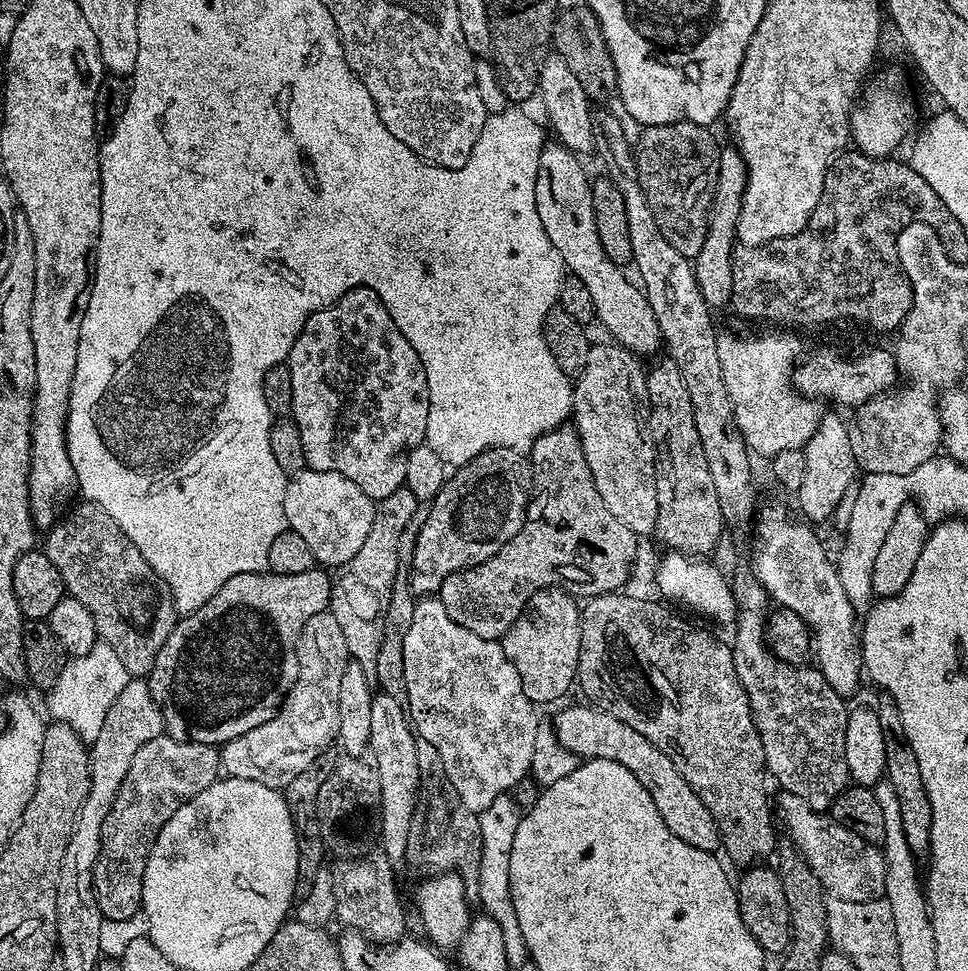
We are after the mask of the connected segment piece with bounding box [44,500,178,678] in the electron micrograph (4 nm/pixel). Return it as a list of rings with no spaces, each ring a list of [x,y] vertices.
[[[84,500],[80,505],[78,504],[67,511],[63,518],[47,531],[45,556],[62,575],[67,595],[81,602],[82,606],[90,611],[97,637],[110,652],[117,655],[129,677],[147,677],[148,672],[153,668],[158,650],[172,633],[178,619],[178,611],[169,595],[160,594],[159,579],[146,562],[143,551],[129,543],[125,532],[114,521],[113,516],[92,501]]]

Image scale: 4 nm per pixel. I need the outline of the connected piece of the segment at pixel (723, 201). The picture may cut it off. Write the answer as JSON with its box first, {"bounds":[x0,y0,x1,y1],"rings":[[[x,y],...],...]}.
{"bounds":[694,147,748,310],"rings":[[[725,147],[720,154],[716,192],[712,194],[712,208],[709,210],[708,229],[702,250],[694,259],[696,281],[702,298],[709,309],[717,310],[732,298],[732,252],[738,246],[736,227],[744,201],[744,191],[748,185],[748,168],[735,147]]]}

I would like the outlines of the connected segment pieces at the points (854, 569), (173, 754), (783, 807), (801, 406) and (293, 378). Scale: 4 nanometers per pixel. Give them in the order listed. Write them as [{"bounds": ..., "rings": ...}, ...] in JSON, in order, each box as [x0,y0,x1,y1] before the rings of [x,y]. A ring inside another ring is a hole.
[{"bounds":[836,472,909,616],"rings":[[[870,472],[859,481],[859,484],[855,489],[856,496],[848,516],[847,537],[838,558],[836,557],[836,565],[843,592],[850,599],[852,608],[858,616],[866,616],[872,610],[872,600],[874,601],[871,574],[876,555],[882,547],[898,510],[909,499],[905,495],[904,475]]]},{"bounds":[92,734,221,921],"rings":[[[167,734],[154,738],[134,754],[134,762],[130,762],[130,770],[126,770],[126,778],[122,778],[122,786],[116,791],[114,802],[110,806],[110,814],[106,814],[106,822],[102,822],[100,835],[100,855],[96,862],[96,870],[92,874],[92,889],[96,892],[96,901],[105,921],[128,920],[141,911],[140,880],[144,876],[144,867],[148,861],[148,850],[156,840],[157,834],[166,826],[168,819],[188,800],[206,790],[221,775],[219,751],[211,744],[199,744],[189,740],[175,740]]]},{"bounds":[774,791,886,902],"rings":[[[786,791],[779,793],[780,801],[775,801],[774,808],[778,813],[778,820],[784,823],[788,831],[791,847],[800,853],[801,858],[814,870],[818,882],[829,897],[837,900],[849,900],[850,902],[866,902],[877,899],[884,891],[886,882],[886,866],[884,865],[884,853],[875,843],[864,840],[856,832],[851,832],[848,827],[839,820],[832,819],[831,815],[816,812],[802,798]]]},{"bounds":[716,332,822,458],"rings":[[[728,332],[717,335],[716,345],[732,403],[732,419],[749,449],[766,458],[781,454],[782,450],[803,449],[820,425],[822,409],[819,399],[801,394],[794,387],[799,342],[792,336],[735,336]]]},{"bounds":[286,287,430,502],"rings":[[[366,287],[352,288],[345,296],[335,300],[329,308],[323,308],[310,314],[310,318],[296,335],[296,341],[290,346],[286,363],[290,370],[290,390],[292,391],[290,419],[298,426],[298,434],[302,438],[305,465],[314,470],[333,472],[350,478],[350,482],[357,484],[373,502],[390,498],[390,494],[394,494],[394,490],[405,487],[406,458],[410,458],[410,450],[425,443],[424,435],[426,434],[426,418],[430,414],[430,398],[426,386],[426,370],[422,370],[422,362],[418,358],[414,346],[410,346],[410,342],[402,334],[402,330],[398,330],[398,326],[394,326],[394,318],[390,318],[390,314],[383,302],[380,301],[379,296]]]}]

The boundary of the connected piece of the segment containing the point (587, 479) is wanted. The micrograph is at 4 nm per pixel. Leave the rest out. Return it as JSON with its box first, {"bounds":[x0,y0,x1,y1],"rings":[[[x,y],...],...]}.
{"bounds":[438,426,638,640],"rings":[[[561,426],[539,436],[530,445],[530,463],[532,466],[532,491],[528,502],[528,510],[524,514],[524,525],[520,527],[518,534],[514,534],[514,538],[510,538],[510,542],[506,542],[506,546],[502,546],[502,550],[495,552],[486,562],[476,564],[473,568],[464,568],[460,572],[447,576],[438,589],[438,598],[442,602],[442,606],[446,606],[446,614],[450,618],[454,618],[454,622],[458,622],[458,626],[466,626],[466,630],[470,630],[470,634],[478,634],[478,638],[486,638],[487,640],[503,638],[510,630],[512,623],[527,609],[528,600],[540,588],[559,586],[565,592],[571,592],[577,598],[603,596],[605,592],[615,592],[623,589],[625,587],[623,584],[627,582],[628,575],[632,572],[632,563],[636,560],[638,537],[636,533],[630,530],[630,526],[626,526],[626,522],[618,522],[618,518],[614,518],[614,514],[610,514],[610,510],[602,502],[600,495],[597,494],[594,478],[590,474],[590,466],[586,466],[586,454],[582,454],[582,444],[575,427]]]}

